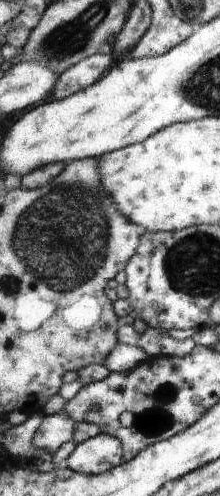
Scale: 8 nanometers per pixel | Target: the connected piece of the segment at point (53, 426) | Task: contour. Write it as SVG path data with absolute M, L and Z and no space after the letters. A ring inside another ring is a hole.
M65 409L55 415L46 415L46 420L36 435L35 447L58 453L64 443L76 438L78 425Z

